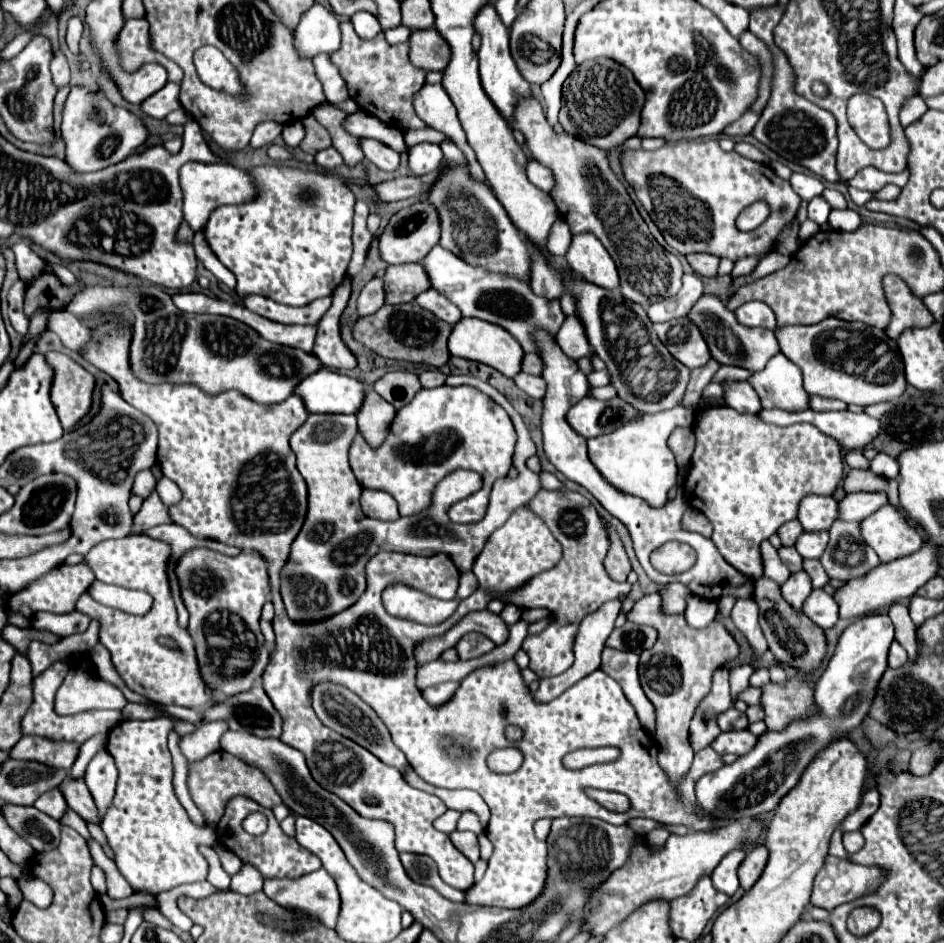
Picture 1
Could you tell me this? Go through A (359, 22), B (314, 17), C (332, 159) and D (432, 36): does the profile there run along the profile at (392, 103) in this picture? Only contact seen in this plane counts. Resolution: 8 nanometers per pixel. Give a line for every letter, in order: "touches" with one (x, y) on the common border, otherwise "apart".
A: touches (359, 36)
B: touches (340, 40)
C: apart
D: touches (411, 62)

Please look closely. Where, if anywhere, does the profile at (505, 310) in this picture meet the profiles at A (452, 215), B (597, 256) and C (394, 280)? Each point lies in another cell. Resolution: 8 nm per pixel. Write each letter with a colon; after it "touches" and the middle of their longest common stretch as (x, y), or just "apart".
A: touches (482, 267)
B: apart
C: touches (426, 274)

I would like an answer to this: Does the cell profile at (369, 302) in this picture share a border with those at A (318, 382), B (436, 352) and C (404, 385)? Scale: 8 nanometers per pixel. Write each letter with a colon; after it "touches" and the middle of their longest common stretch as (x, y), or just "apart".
A: apart
B: touches (372, 313)
C: apart

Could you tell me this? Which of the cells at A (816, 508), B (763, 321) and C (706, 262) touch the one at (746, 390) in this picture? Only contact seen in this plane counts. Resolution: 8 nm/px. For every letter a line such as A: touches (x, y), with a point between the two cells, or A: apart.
A: apart
B: apart
C: apart

